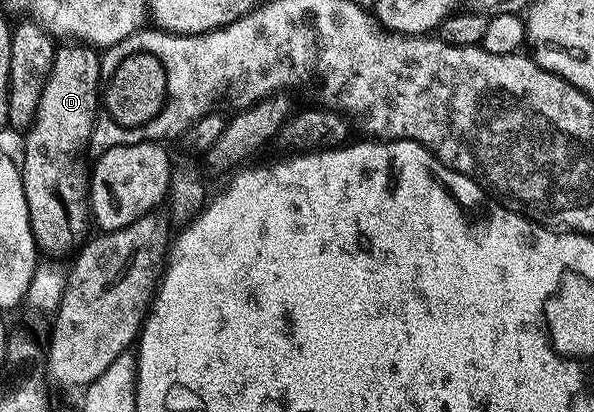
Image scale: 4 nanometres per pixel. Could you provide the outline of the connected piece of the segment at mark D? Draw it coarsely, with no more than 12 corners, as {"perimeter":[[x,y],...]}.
{"perimeter":[[56,45],[25,131],[39,244],[89,226],[75,157],[101,113],[100,51]]}

